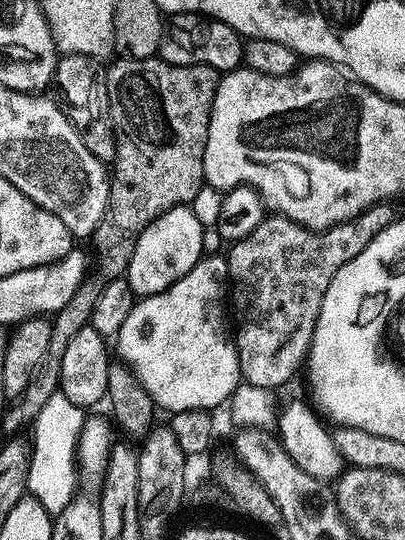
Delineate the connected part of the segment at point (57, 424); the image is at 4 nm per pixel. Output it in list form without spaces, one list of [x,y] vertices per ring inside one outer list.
[[[61,390],[54,392],[44,405],[44,410],[35,418],[32,425],[32,451],[26,474],[26,487],[29,495],[40,501],[51,514],[62,512],[75,499],[74,491],[78,488],[79,465],[76,463],[78,439],[82,427],[88,419],[87,413],[68,398]]]

